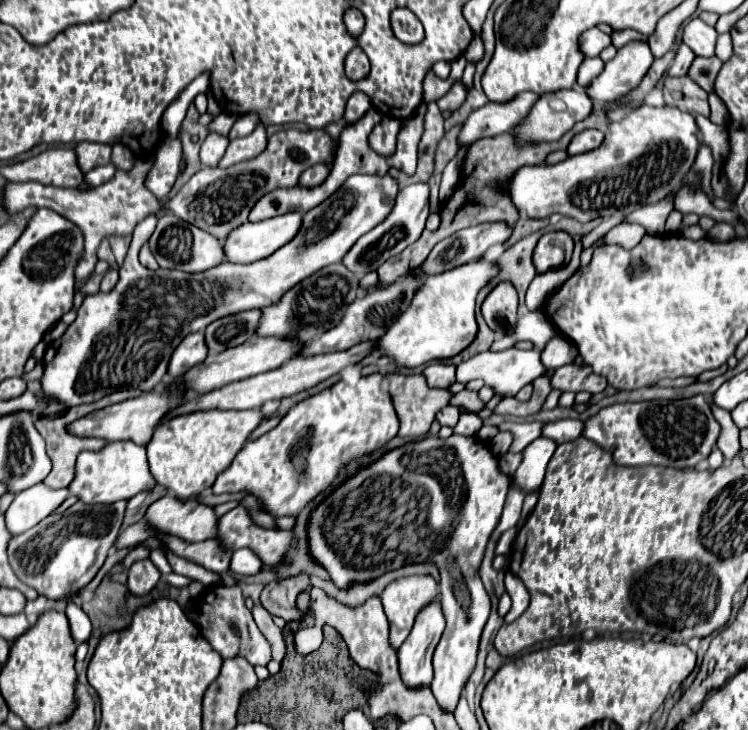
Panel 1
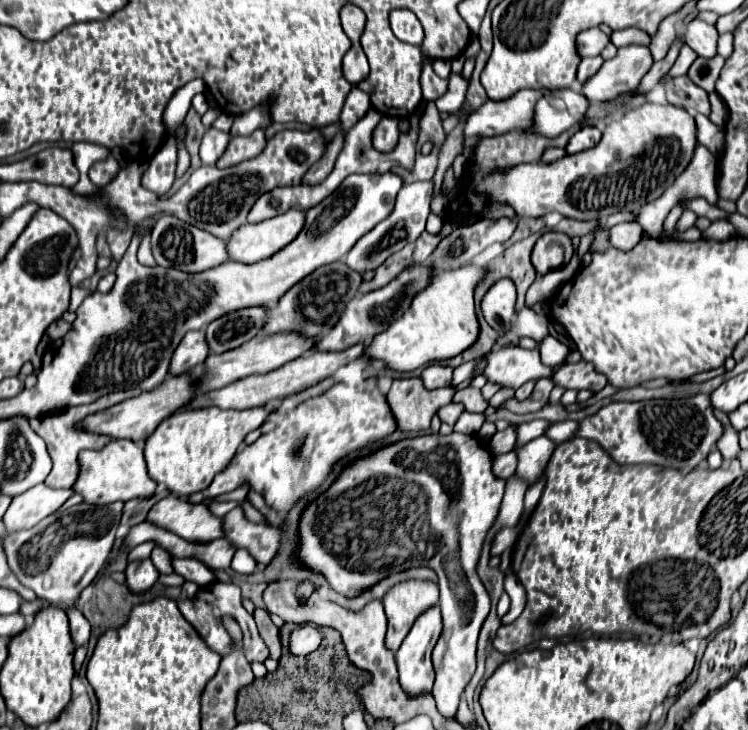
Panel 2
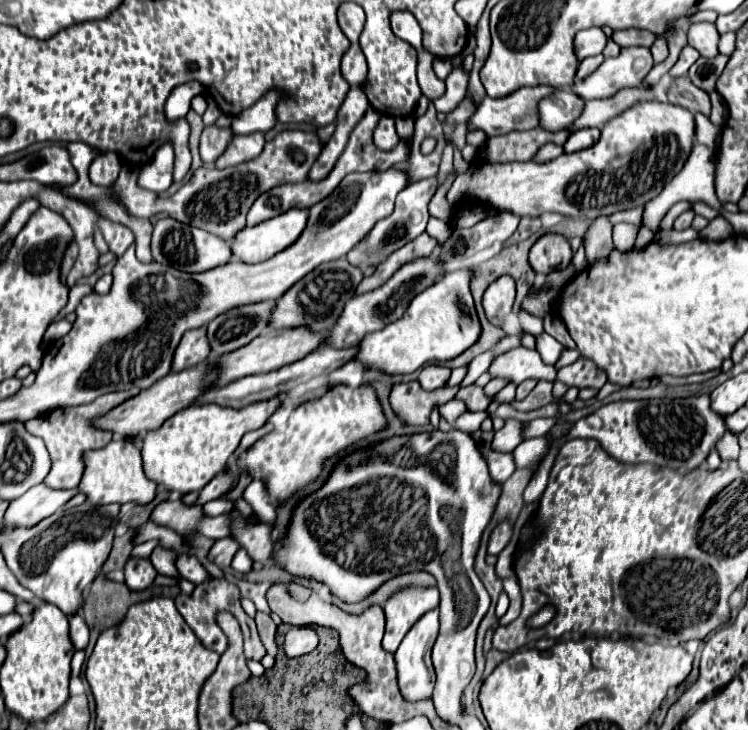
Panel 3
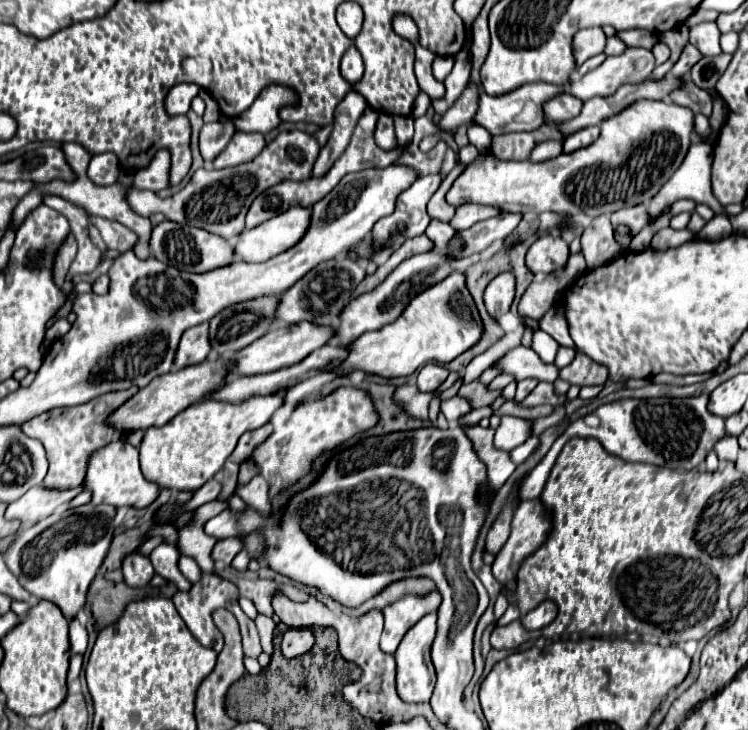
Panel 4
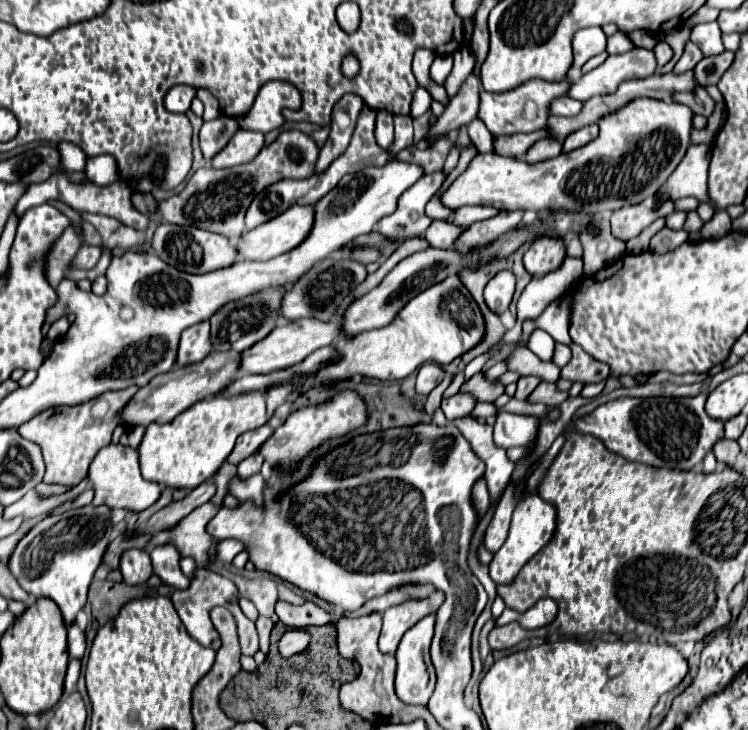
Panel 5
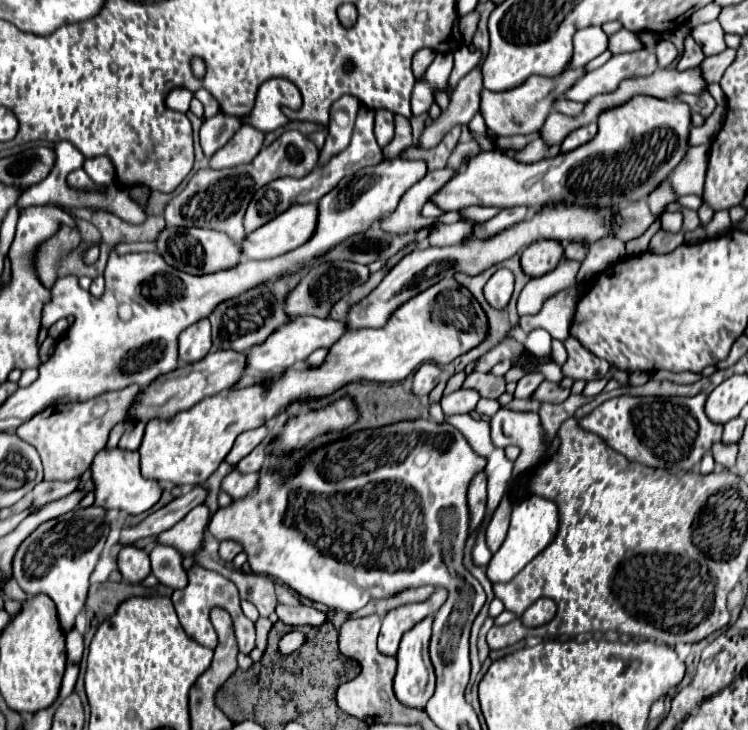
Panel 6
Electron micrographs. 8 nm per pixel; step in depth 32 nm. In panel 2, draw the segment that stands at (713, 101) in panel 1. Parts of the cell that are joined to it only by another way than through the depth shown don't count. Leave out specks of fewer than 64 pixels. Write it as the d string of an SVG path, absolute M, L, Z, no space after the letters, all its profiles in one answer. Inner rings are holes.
M716 92L710 94L710 104L712 104L712 114L710 114L710 120L718 126L724 126L726 122L726 106L724 102L720 100L720 96Z

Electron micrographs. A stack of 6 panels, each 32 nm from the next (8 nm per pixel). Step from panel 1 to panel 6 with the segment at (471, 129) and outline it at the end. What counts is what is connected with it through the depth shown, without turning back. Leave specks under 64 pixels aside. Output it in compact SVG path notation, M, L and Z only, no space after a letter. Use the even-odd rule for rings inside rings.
M566 68L564 76L556 76L556 80L548 80L544 76L532 76L532 80L526 80L524 84L520 84L516 88L510 88L510 90L504 90L504 92L484 90L482 92L482 102L480 102L480 112L486 120L486 126L496 136L516 136L516 134L538 132L540 126L544 124L548 112L552 112L554 100L560 98L584 74L586 74L586 68L580 68L580 70Z

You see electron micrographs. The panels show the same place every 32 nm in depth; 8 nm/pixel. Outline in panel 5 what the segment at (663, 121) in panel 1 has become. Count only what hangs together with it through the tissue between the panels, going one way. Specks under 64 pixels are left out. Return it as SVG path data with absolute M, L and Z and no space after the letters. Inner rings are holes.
M636 98L628 102L624 108L602 116L598 126L600 126L600 134L588 146L582 146L568 154L560 154L556 158L536 162L536 164L528 164L516 158L506 158L496 152L476 154L474 160L468 164L468 168L444 190L440 202L450 210L458 210L460 206L468 206L468 204L480 204L480 206L494 206L498 210L518 210L518 208L534 210L534 212L574 210L590 216L618 210L624 206L626 200L638 204L654 196L684 158L690 146L692 110L678 102Z

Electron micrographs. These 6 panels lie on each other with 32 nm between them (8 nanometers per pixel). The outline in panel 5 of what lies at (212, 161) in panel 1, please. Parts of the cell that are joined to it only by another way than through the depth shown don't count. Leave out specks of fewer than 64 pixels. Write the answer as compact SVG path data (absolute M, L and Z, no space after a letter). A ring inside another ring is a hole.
M218 116L210 122L204 122L204 126L200 128L200 148L204 158L212 160L212 156L228 144L238 128L238 120L230 116Z

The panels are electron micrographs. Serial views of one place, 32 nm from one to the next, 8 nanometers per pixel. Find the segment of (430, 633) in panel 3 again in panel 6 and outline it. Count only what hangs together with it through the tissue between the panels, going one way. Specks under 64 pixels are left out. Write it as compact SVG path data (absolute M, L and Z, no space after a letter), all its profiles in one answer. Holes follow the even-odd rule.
M424 618L420 624L416 624L412 630L408 630L400 642L396 660L398 660L398 670L394 676L394 694L404 706L412 708L424 708L426 702L434 694L436 676L430 656L428 656L428 642L432 634L432 618Z

